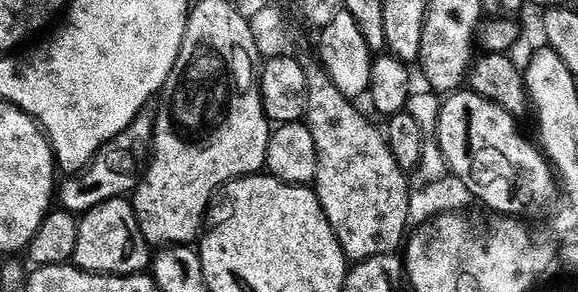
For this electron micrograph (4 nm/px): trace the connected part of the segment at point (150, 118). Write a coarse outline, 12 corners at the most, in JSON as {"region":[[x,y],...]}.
{"region":[[144,106],[58,186],[65,211],[131,195],[150,161],[157,107]]}

